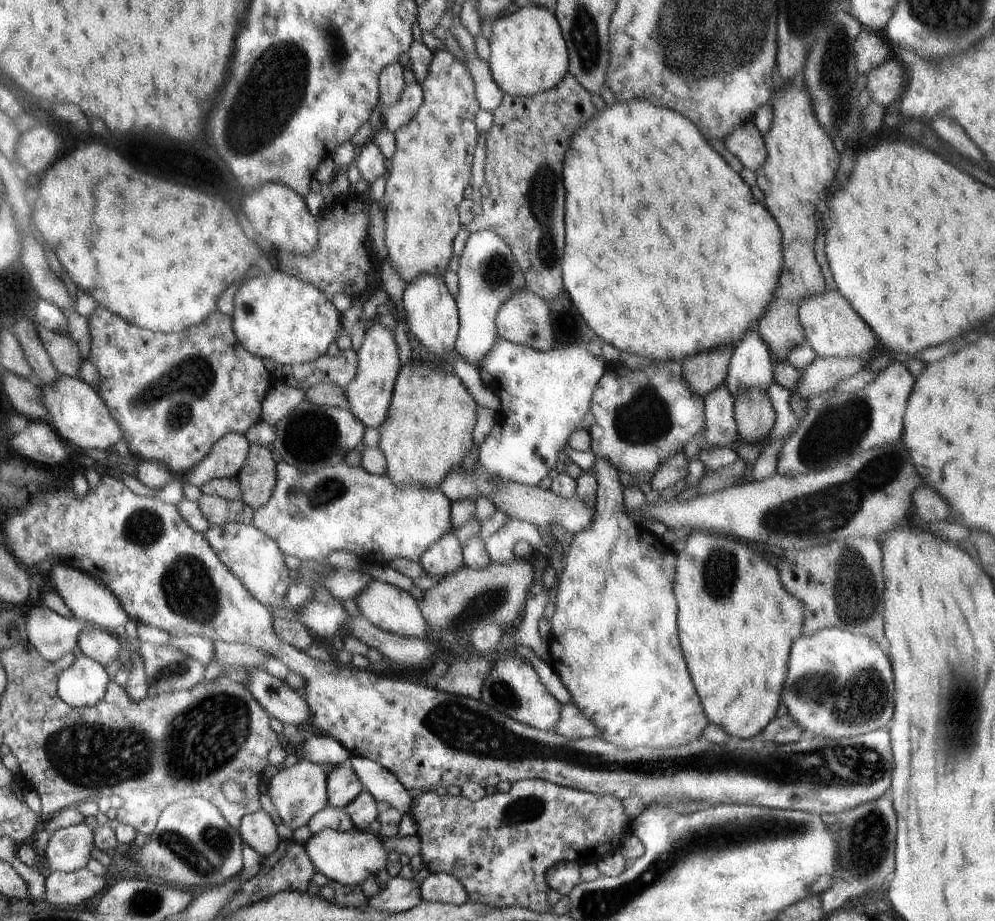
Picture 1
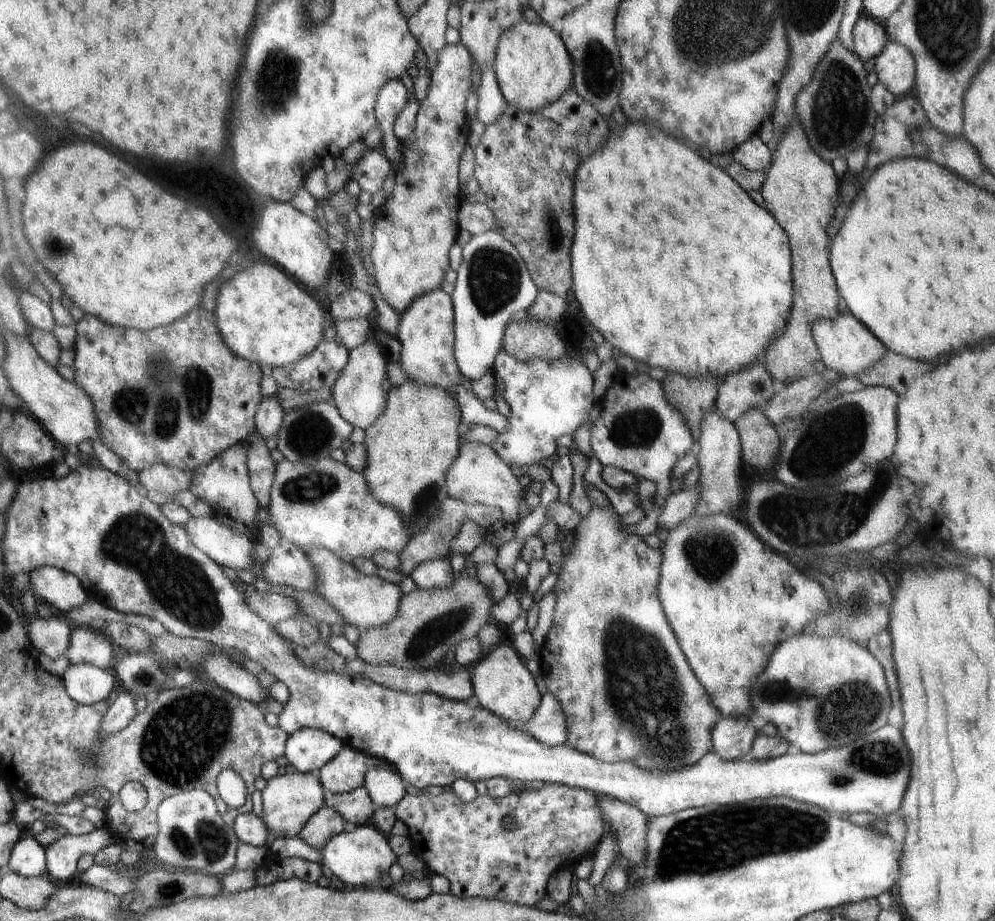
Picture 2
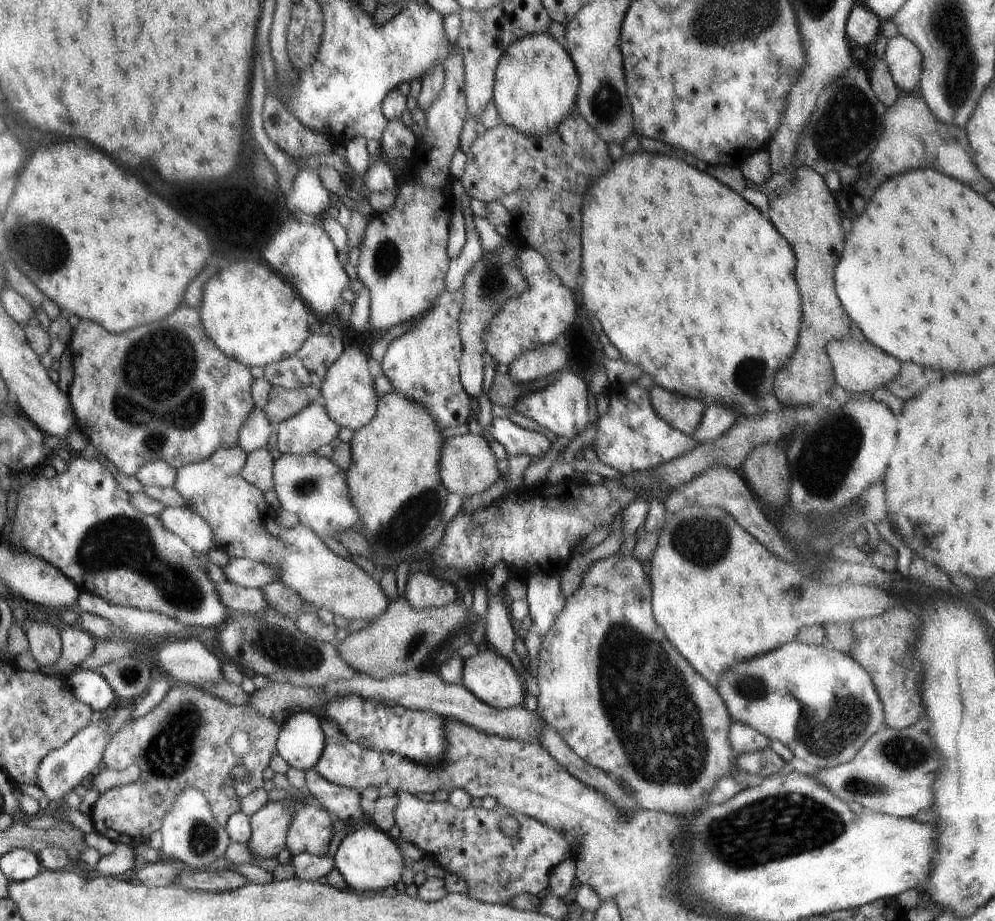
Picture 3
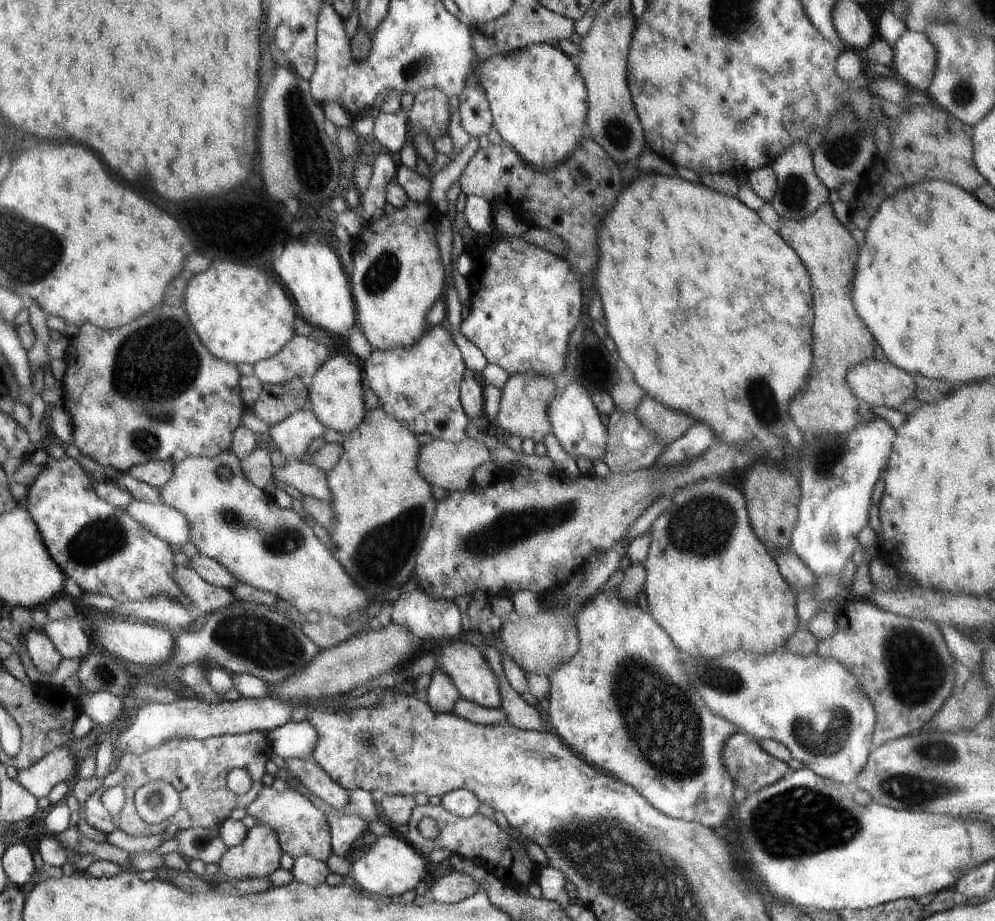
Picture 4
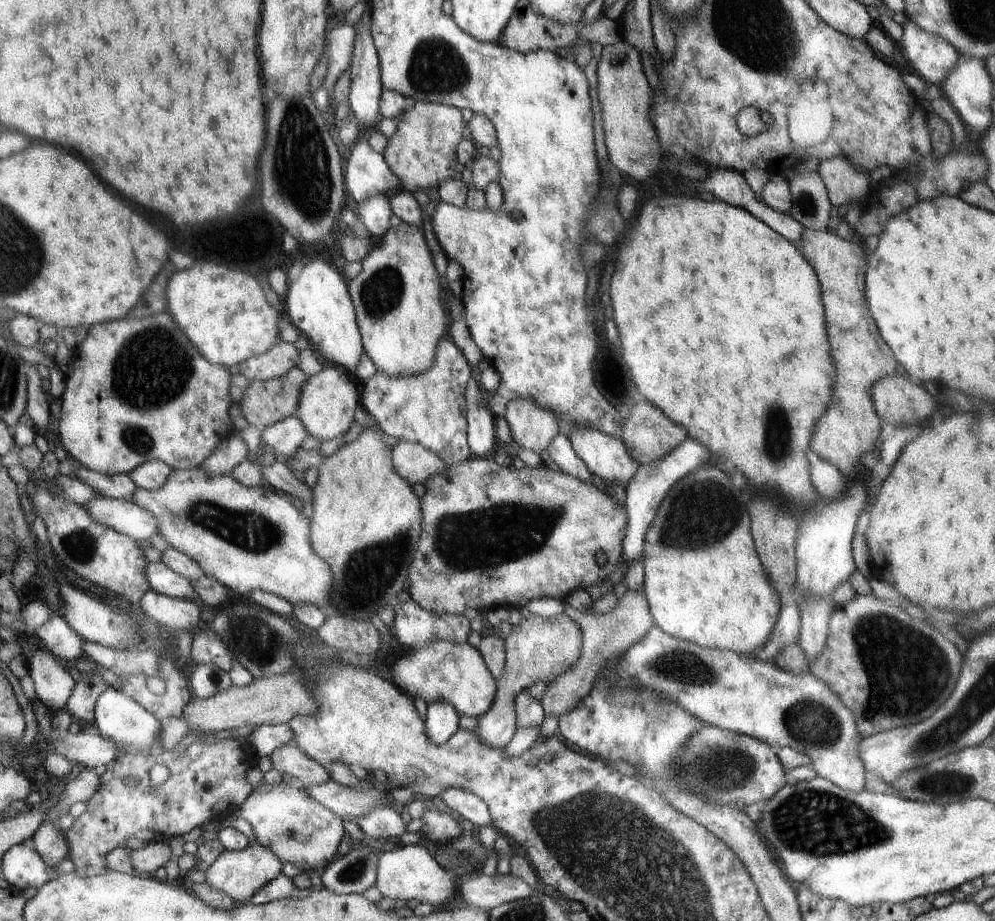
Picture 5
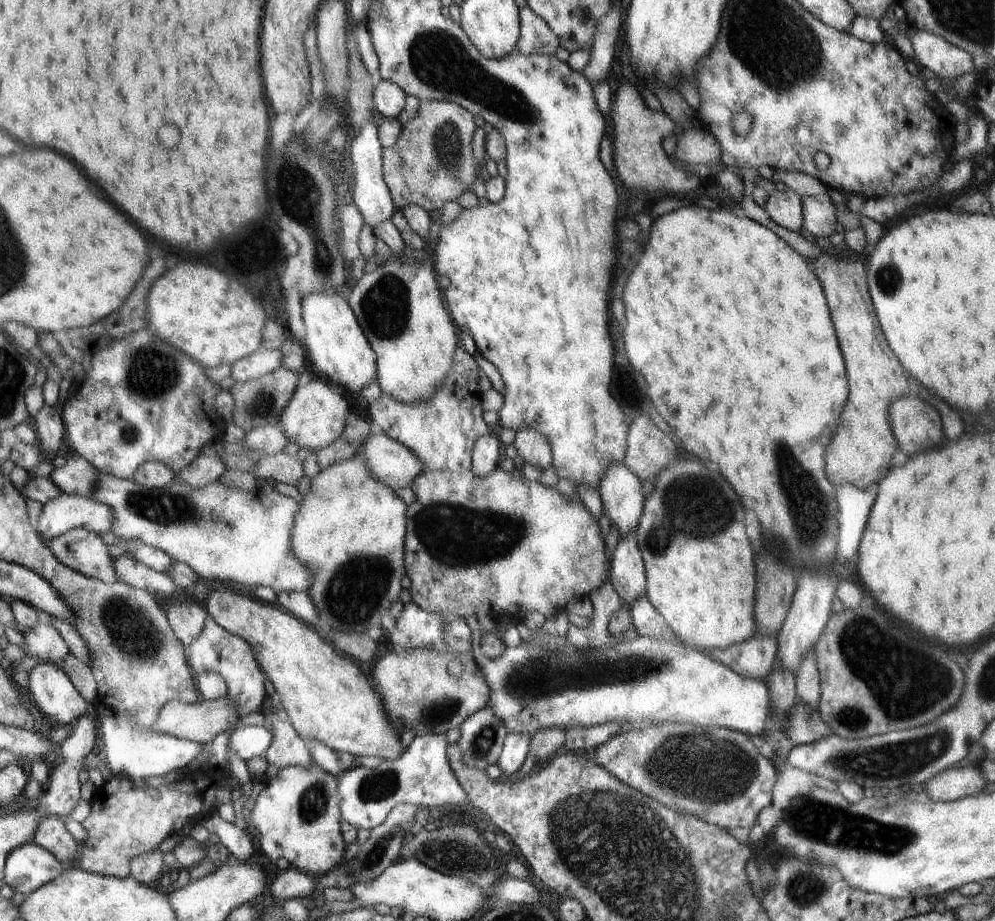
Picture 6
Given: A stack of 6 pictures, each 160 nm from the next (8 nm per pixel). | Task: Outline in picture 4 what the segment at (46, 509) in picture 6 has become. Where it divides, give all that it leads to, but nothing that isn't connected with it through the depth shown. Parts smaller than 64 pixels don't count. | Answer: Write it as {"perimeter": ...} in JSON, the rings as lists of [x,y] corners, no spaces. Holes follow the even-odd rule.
{"perimeter":[[[134,501],[134,504],[128,504],[123,510],[173,548],[178,549],[190,542],[190,522],[176,508],[161,503]]]}

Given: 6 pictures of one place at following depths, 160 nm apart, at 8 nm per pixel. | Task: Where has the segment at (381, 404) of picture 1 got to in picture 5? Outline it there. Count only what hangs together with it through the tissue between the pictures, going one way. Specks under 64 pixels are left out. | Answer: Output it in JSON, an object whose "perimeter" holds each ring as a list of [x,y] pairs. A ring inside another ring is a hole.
{"perimeter":[[[329,364],[324,365],[323,370],[318,374],[308,378],[302,388],[299,411],[295,416],[304,424],[309,436],[316,437],[320,441],[327,441],[346,434],[353,422],[361,415],[361,411],[356,384],[350,380],[344,368]]]}

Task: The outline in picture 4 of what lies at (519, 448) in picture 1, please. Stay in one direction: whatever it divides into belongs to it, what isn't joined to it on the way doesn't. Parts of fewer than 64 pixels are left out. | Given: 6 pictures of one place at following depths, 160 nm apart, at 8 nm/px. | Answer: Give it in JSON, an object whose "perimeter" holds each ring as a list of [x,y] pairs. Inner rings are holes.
{"perimeter":[[[577,381],[570,382],[554,394],[548,404],[548,420],[552,426],[552,434],[556,437],[562,448],[571,456],[582,456],[588,461],[604,459],[604,450],[607,444],[607,428],[599,418],[591,396]]]}

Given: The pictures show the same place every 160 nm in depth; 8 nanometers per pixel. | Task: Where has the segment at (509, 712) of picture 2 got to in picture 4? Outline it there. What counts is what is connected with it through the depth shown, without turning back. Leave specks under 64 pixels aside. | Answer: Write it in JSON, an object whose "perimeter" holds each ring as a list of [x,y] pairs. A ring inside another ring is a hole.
{"perimeter":[[[459,638],[442,646],[436,654],[436,669],[444,670],[444,674],[448,674],[448,678],[452,678],[458,695],[460,698],[466,698],[466,700],[472,700],[476,702],[477,706],[490,709],[501,709],[502,694],[500,694],[500,688],[498,686],[498,678],[494,674],[494,670],[490,668],[486,656],[480,652],[479,649],[461,642]]]}

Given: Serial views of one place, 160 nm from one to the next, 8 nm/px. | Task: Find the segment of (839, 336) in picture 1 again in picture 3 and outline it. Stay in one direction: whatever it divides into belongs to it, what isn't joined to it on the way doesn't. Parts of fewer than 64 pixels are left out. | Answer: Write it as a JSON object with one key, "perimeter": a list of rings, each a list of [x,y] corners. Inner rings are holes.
{"perimeter":[[[855,338],[830,340],[826,344],[826,356],[832,364],[832,374],[835,382],[842,387],[843,391],[848,391],[854,397],[861,397],[862,394],[871,394],[872,390],[883,388],[892,382],[900,374],[900,363],[896,358],[886,354],[884,350],[879,350],[867,339],[864,341]]]}

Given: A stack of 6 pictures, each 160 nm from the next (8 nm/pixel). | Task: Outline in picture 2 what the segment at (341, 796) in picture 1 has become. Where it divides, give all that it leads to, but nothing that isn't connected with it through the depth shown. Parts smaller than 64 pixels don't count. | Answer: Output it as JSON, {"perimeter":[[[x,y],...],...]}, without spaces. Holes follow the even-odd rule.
{"perimeter":[[[342,745],[332,760],[322,765],[319,781],[334,794],[347,793],[362,786],[365,772],[372,767],[391,768],[383,758],[370,756],[348,745]]]}

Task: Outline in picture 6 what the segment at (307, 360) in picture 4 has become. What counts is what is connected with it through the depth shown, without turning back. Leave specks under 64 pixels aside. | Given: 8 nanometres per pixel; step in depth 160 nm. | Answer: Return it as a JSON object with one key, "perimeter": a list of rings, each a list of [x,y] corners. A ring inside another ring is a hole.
{"perimeter":[[[262,349],[234,363],[231,366],[231,377],[235,383],[247,382],[261,378],[277,370],[281,365],[283,365],[283,355],[280,351]]]}

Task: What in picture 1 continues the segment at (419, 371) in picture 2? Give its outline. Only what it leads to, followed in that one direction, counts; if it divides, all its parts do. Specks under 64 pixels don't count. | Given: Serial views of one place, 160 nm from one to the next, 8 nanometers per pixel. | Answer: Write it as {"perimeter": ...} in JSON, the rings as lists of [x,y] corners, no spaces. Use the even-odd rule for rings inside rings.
{"perimeter":[[[423,274],[407,285],[403,294],[403,308],[406,313],[410,334],[422,348],[443,359],[453,350],[459,331],[459,312],[455,298],[449,293],[442,277]]]}

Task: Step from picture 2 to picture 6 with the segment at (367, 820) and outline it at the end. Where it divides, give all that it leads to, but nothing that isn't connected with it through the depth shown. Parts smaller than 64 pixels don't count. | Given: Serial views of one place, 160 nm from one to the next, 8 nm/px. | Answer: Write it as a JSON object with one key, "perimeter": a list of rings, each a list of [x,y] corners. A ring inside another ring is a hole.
{"perimeter":[[[277,715],[274,718],[267,718],[265,726],[274,736],[272,744],[263,756],[268,765],[272,764],[280,770],[292,766],[306,770],[312,768],[314,760],[305,740],[294,730],[286,717]]]}

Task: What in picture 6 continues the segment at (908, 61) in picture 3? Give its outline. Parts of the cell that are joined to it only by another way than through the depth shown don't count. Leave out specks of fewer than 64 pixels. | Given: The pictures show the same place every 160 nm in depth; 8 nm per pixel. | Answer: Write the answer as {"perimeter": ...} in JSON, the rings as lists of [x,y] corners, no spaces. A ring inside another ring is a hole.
{"perimeter":[[[909,22],[908,38],[908,43],[910,44],[910,48],[912,49],[916,60],[924,66],[924,71],[928,74],[936,77],[956,80],[958,76],[962,76],[962,74],[975,72],[973,57],[960,50],[960,48],[949,44],[946,40],[944,40],[944,38],[935,36],[933,33],[928,33],[925,30],[919,30],[916,26],[911,25]]]}

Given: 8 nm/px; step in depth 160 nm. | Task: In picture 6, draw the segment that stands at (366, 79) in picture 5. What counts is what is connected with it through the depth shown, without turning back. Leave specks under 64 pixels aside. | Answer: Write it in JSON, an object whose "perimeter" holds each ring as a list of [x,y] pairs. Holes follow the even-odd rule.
{"perimeter":[[[372,116],[369,124],[358,130],[358,136],[350,144],[349,160],[354,178],[354,188],[352,188],[352,200],[363,217],[372,229],[376,229],[380,224],[391,219],[398,210],[393,204],[389,194],[389,189],[383,178],[383,147],[380,145],[377,134],[377,116]]]}

